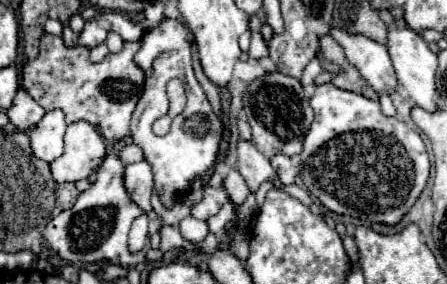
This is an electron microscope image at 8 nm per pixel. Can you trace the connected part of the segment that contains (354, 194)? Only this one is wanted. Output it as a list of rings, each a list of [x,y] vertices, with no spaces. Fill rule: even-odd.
[[[334,84],[316,86],[314,96],[310,98],[310,106],[314,108],[316,116],[304,138],[304,148],[300,154],[300,176],[304,186],[336,214],[348,214],[364,222],[396,224],[412,208],[428,182],[430,160],[420,134],[410,130],[404,122],[384,116],[378,102],[354,92],[340,90]]]

